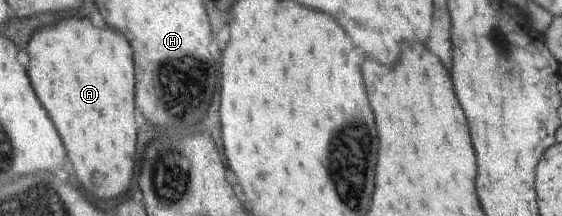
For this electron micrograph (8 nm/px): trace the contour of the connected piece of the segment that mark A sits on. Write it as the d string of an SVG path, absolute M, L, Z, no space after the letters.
M66 18L56 26L40 30L30 44L32 68L30 76L38 86L38 96L54 118L54 126L66 138L70 162L76 178L96 200L110 200L122 196L134 172L136 156L136 120L134 120L134 64L132 48L126 38L110 28L96 28L88 18Z

